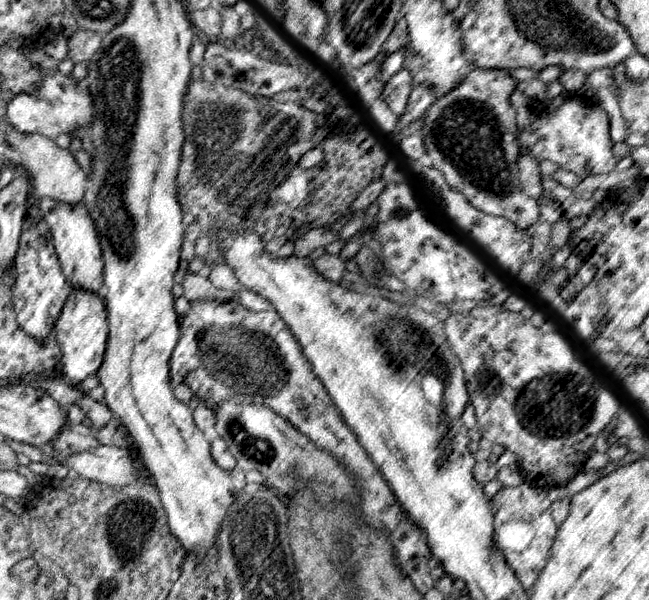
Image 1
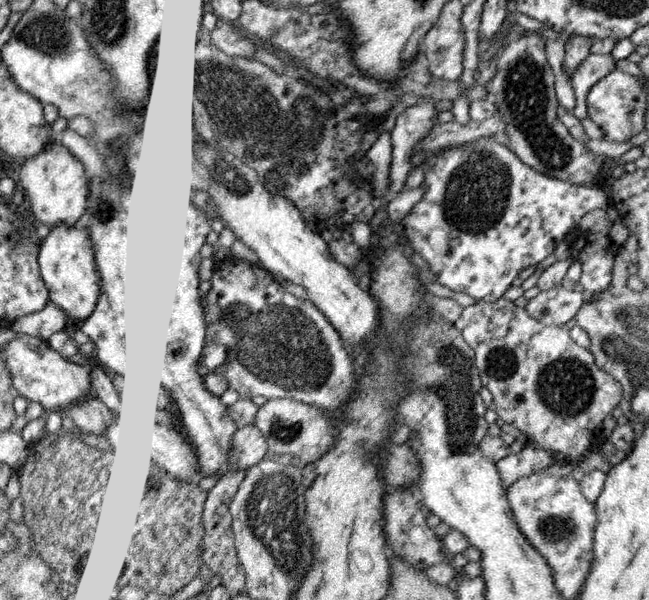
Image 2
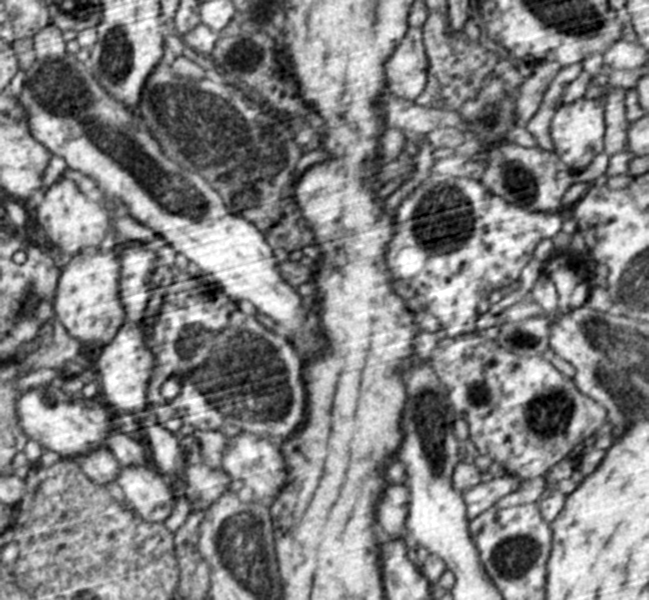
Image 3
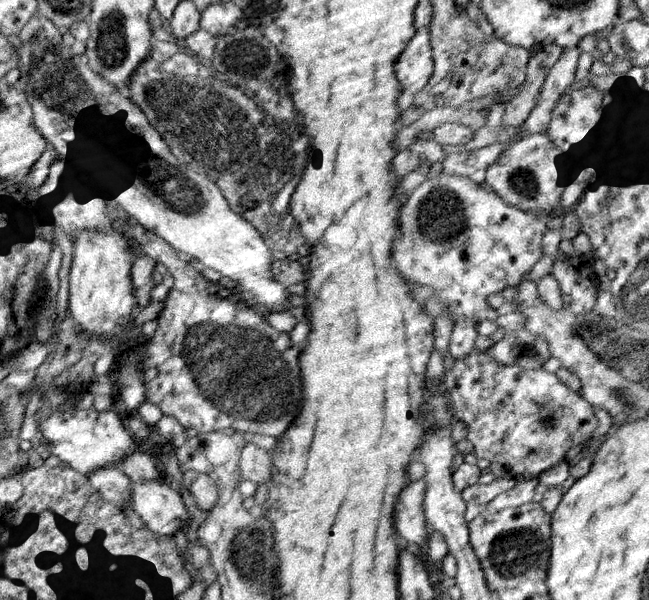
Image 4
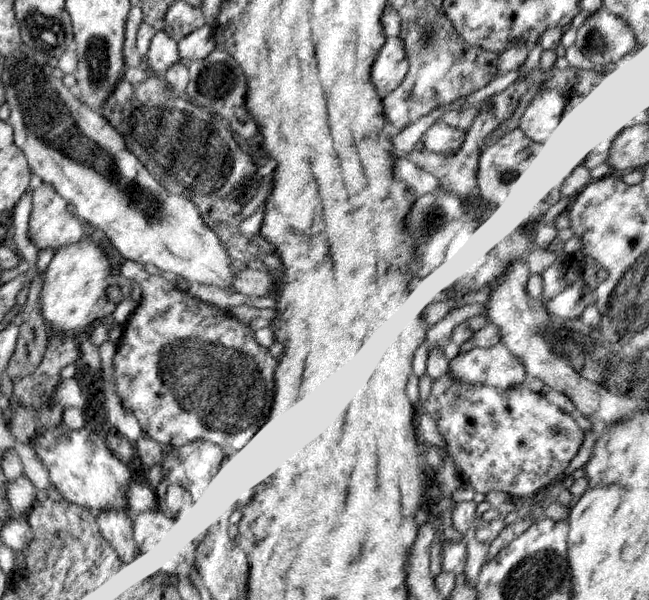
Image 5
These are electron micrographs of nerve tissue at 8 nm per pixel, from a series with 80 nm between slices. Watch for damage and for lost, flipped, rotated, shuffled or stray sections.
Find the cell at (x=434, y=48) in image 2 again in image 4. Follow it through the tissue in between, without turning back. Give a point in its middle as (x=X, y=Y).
(x=414, y=65)

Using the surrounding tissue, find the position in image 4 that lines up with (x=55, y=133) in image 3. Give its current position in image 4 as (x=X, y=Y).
(x=49, y=126)

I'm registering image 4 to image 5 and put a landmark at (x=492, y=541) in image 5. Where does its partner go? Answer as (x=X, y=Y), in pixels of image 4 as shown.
(x=486, y=505)

